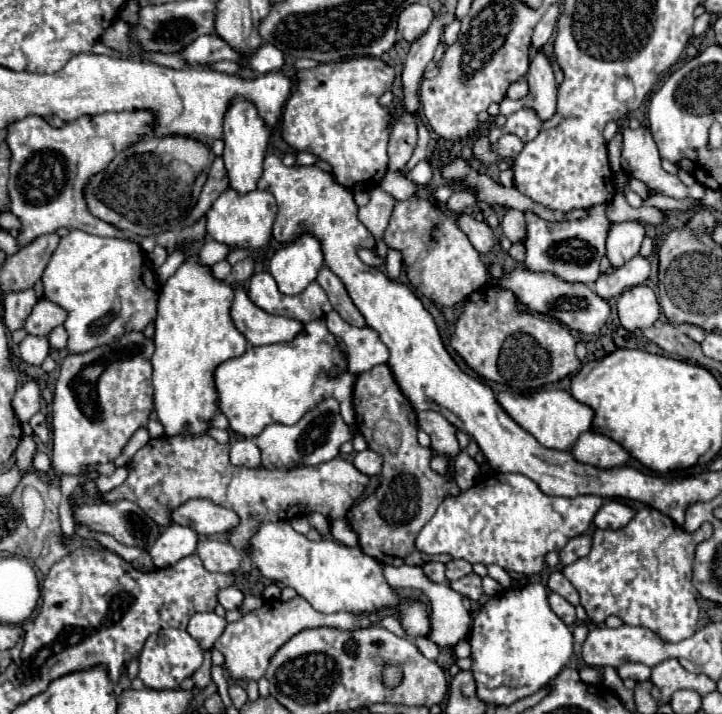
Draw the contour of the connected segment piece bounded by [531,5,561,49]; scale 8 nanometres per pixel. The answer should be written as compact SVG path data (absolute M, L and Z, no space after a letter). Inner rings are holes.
M551 5L551 7L547 9L547 13L545 13L543 19L537 23L535 33L533 33L533 37L531 37L531 45L533 45L533 49L541 49L543 43L549 41L553 29L555 29L555 23L557 23L559 13L561 13L561 7L559 7L559 5Z

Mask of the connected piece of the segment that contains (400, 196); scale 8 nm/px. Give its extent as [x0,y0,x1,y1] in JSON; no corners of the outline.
[381,171,419,201]

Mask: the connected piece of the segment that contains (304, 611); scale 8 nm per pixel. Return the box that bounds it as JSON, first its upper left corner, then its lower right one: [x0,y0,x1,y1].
[215,597,393,681]

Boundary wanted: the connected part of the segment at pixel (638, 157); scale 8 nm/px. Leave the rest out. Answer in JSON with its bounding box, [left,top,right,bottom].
[621,127,689,199]

